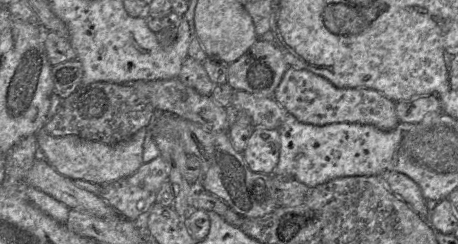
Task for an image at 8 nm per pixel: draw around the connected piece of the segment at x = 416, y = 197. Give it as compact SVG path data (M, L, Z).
M386 171L381 178L391 192L405 201L416 213L429 222L430 210L417 183L402 173Z

